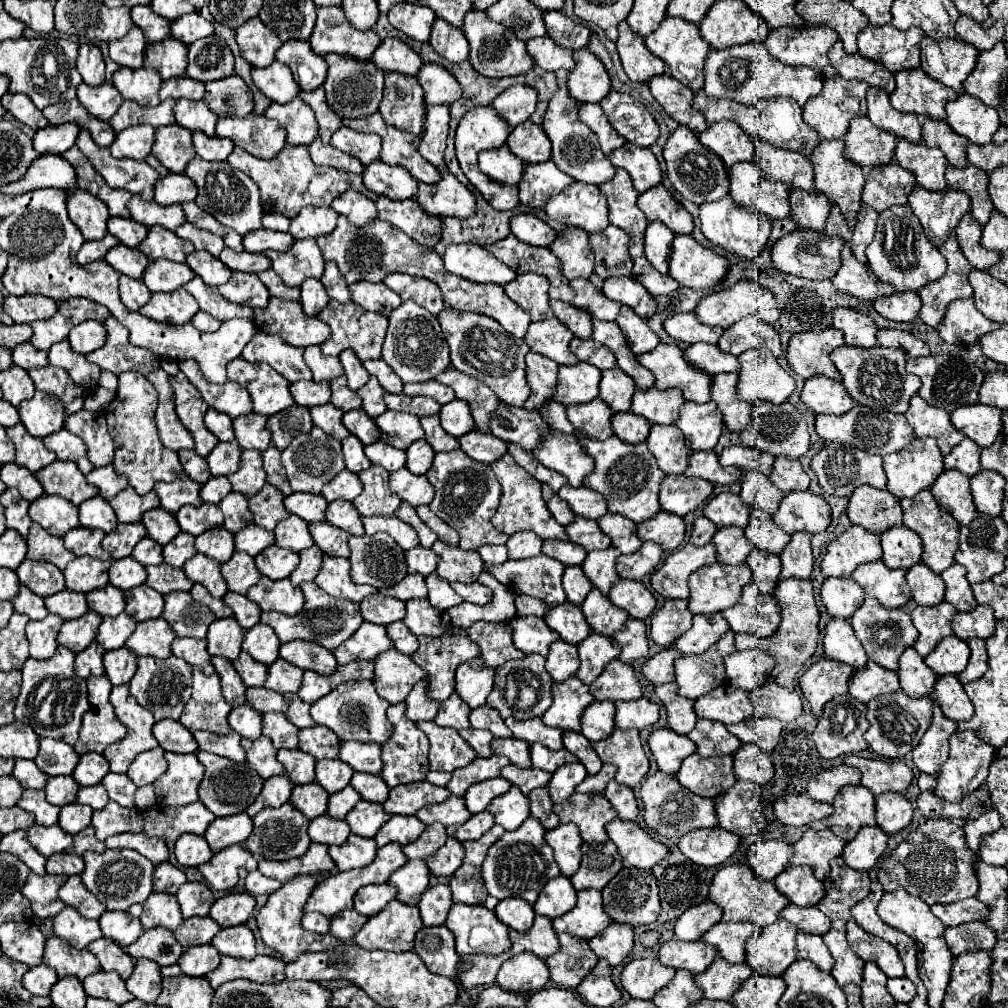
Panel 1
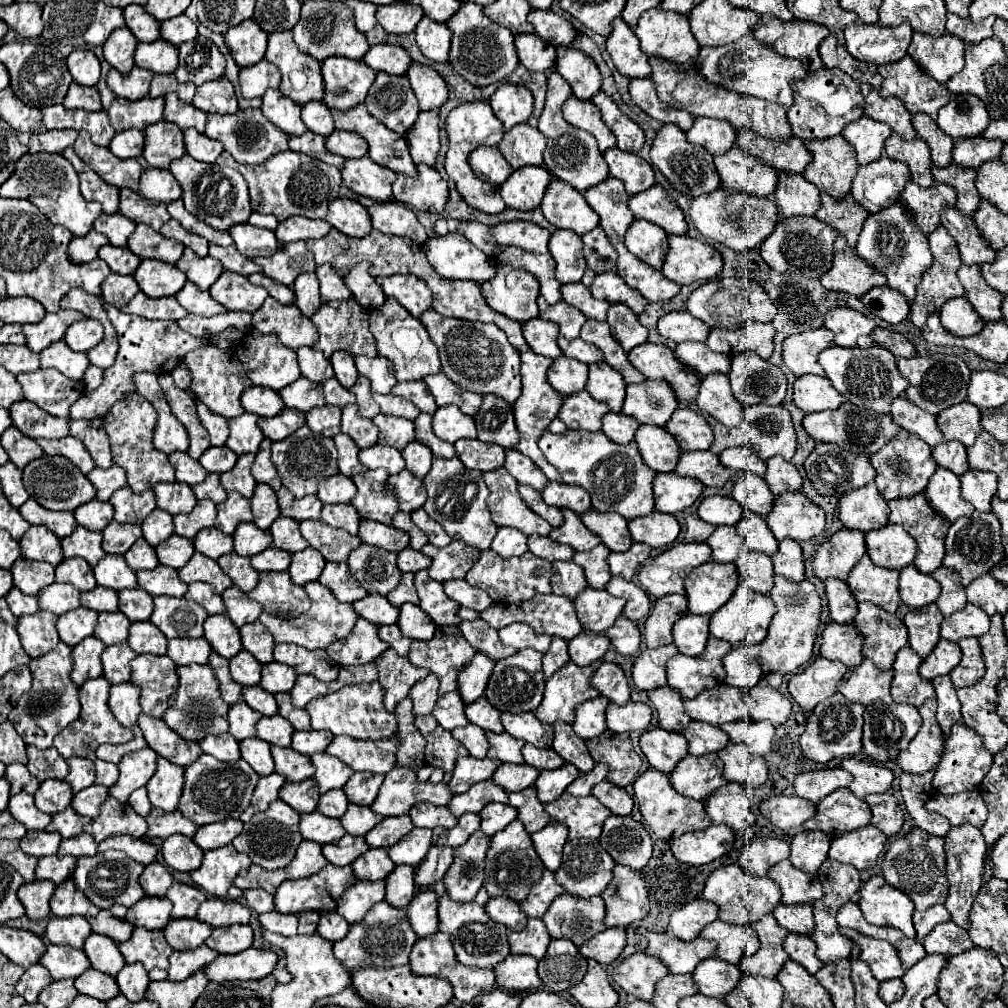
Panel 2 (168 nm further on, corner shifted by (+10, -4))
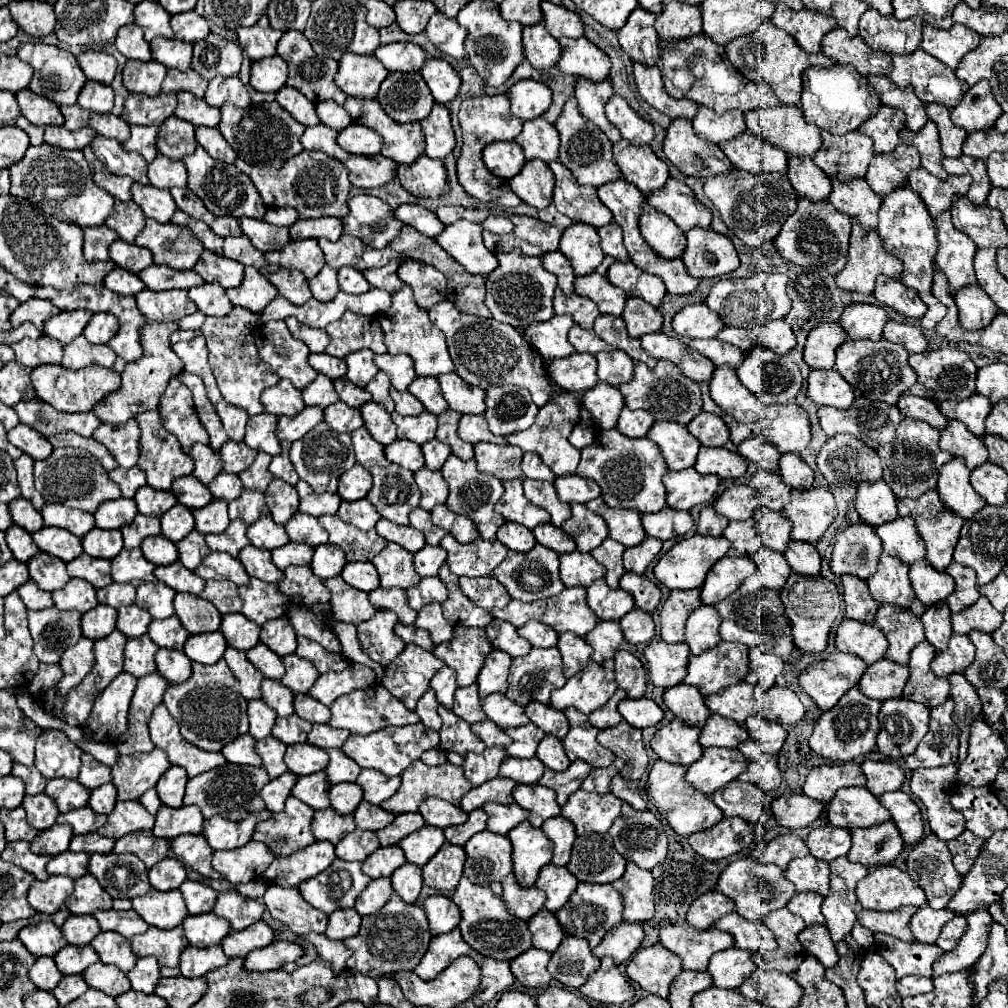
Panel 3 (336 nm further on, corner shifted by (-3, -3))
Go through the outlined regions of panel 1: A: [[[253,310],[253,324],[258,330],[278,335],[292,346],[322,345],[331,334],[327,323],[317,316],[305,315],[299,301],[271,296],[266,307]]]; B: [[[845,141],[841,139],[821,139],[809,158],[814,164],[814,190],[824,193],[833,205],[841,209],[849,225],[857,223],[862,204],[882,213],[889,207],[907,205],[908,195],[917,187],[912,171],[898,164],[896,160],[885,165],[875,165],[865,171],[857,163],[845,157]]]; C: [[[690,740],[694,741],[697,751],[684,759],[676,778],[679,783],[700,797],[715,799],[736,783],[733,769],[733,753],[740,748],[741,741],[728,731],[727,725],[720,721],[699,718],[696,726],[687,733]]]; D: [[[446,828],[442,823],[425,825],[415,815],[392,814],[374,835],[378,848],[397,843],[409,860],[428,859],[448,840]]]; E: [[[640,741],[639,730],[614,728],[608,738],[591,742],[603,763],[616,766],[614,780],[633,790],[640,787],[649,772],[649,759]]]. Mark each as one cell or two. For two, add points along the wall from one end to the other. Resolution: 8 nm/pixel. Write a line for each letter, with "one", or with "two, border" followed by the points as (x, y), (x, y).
A: one
B: two, border (866, 171), (860, 196), (863, 203)
C: two, border (695, 753), (704, 756), (732, 754)
D: two, border (427, 826), (414, 840), (401, 846)
E: one

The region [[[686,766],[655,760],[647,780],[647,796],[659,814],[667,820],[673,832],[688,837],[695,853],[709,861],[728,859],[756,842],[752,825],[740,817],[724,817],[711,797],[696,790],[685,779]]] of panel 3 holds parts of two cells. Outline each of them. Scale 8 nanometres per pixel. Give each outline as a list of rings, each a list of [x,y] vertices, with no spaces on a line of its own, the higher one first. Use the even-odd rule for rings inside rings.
[[[655,760],[653,768],[649,772],[647,780],[647,796],[657,808],[659,814],[667,820],[673,832],[680,836],[690,836],[695,832],[705,831],[711,826],[715,826],[724,817],[720,808],[711,801],[711,797],[696,790],[685,779],[686,766],[671,764],[665,760]]]
[[[723,817],[715,826],[688,836],[695,853],[709,861],[728,859],[756,842],[752,825],[740,817]]]

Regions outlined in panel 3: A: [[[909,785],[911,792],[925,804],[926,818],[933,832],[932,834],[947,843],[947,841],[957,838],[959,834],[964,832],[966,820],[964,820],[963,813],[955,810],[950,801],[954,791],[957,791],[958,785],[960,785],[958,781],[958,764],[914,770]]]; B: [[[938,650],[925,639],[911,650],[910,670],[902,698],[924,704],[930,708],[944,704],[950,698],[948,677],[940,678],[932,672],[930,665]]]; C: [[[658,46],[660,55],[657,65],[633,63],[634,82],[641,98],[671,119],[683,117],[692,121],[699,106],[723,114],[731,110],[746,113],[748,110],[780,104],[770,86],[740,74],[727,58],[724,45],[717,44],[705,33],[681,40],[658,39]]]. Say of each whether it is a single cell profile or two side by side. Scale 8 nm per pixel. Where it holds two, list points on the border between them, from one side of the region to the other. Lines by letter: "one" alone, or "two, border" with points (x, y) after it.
A: one
B: one
C: two, border (657, 65), (663, 87), (672, 97), (691, 99), (699, 105)

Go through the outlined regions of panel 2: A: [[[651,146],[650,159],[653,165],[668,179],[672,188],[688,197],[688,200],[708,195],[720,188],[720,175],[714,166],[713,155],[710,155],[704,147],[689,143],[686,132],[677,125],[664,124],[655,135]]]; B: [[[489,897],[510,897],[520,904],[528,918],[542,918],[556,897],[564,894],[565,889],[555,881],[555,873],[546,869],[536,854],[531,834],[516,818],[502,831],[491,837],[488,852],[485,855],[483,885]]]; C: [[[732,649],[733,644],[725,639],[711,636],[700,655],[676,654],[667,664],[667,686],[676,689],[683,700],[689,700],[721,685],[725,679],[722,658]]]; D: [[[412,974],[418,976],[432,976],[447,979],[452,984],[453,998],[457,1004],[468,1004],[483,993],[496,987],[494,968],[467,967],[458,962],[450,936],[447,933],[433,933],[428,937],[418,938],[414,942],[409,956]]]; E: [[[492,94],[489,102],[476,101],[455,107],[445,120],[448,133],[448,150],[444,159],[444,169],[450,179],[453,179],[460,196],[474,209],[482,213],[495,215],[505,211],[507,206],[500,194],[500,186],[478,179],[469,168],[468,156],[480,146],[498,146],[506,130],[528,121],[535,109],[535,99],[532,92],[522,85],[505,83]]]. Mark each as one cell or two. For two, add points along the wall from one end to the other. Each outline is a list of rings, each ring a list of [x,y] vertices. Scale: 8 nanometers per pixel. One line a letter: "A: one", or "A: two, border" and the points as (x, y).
A: one
B: two, border (546, 869), (529, 889), (526, 897), (519, 903)
C: one
D: one
E: two, border (489, 102), (491, 111), (503, 124), (505, 130)

